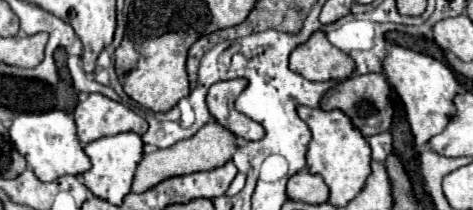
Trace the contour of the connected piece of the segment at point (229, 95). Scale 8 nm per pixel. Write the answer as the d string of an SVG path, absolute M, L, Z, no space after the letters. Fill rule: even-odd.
M244 78L216 82L208 90L206 104L214 120L234 136L240 136L244 140L262 140L264 128L234 108L234 100L246 88L246 84L248 82Z

